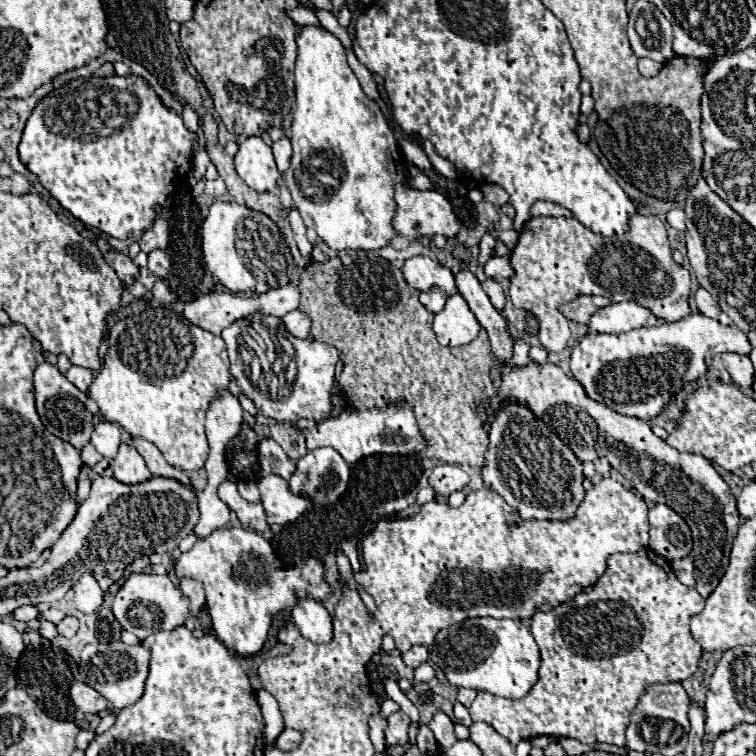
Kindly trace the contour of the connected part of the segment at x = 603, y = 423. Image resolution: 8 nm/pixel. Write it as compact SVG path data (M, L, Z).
M528 364L504 370L498 394L484 400L484 428L490 428L494 414L506 402L514 402L532 410L538 420L558 434L558 438L576 454L580 462L606 456L612 468L620 470L646 500L664 500L666 506L676 510L692 530L694 548L686 558L674 560L672 570L682 584L696 588L704 598L714 592L728 568L740 514L736 510L736 498L710 460L700 454L678 452L676 448L670 448L650 430L648 422L618 414L606 404L588 398L584 386L556 364Z

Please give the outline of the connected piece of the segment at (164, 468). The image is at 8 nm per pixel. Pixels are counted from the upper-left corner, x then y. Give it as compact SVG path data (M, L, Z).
M134 438L134 446L136 446L136 450L144 456L146 464L148 464L148 468L150 468L150 472L152 472L154 476L176 478L176 480L180 480L180 482L188 482L188 484L190 484L188 476L186 476L182 470L176 470L174 466L170 466L170 464L164 460L164 456L162 456L162 452L158 450L156 444L152 444L152 442L144 440L144 438Z

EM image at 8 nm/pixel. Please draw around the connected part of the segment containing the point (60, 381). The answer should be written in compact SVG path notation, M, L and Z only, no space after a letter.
M40 364L34 372L34 394L36 394L36 410L46 426L46 430L60 440L70 442L74 448L82 448L94 430L94 414L98 414L98 404L88 398L86 392L78 390L72 382L66 380L52 364Z

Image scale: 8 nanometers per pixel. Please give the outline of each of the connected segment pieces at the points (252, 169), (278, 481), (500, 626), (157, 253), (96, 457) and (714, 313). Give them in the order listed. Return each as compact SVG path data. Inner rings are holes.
M246 138L234 156L238 176L256 192L272 192L280 176L270 146L258 138Z
M266 476L258 482L268 524L290 524L298 520L312 502L304 494L294 494L288 480L280 476Z
M468 618L460 624L448 626L436 634L436 642L430 648L430 660L448 678L452 686L464 686L474 690L486 690L504 698L522 698L538 680L540 652L530 630L520 620L494 620L494 618Z
M152 250L148 254L148 270L154 272L158 278L164 278L170 270L170 260L168 260L168 254L164 250Z
M88 442L84 448L82 448L82 462L86 464L86 466L96 466L98 462L102 460L102 456L96 452L96 448Z
M702 286L696 288L694 292L694 302L696 302L696 308L700 310L700 314L708 316L708 318L714 318L714 320L720 320L722 324L732 324L730 318L722 312L720 304L708 294L708 290L704 290Z

